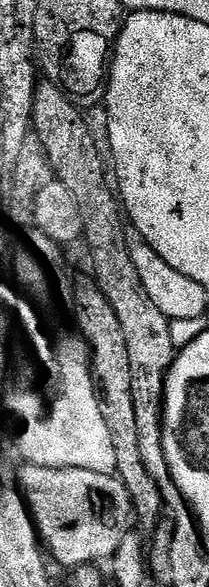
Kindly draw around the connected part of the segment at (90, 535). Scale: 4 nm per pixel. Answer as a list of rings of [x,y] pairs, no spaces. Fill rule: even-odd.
[[[27,463],[21,466],[18,490],[35,521],[40,541],[44,542],[48,551],[50,549],[54,553],[55,559],[60,564],[65,565],[65,570],[74,570],[79,565],[96,565],[101,563],[100,561],[111,562],[116,556],[118,547],[122,547],[126,535],[134,529],[134,510],[130,491],[126,491],[120,478],[111,473],[86,471],[82,467],[55,469]]]

